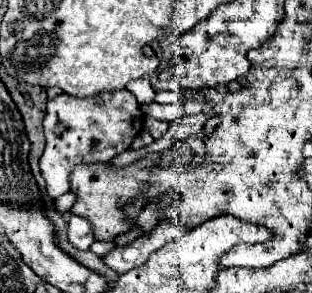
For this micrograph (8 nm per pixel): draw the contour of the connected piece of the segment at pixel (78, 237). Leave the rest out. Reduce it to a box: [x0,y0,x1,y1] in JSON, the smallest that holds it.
[67,216,93,250]

